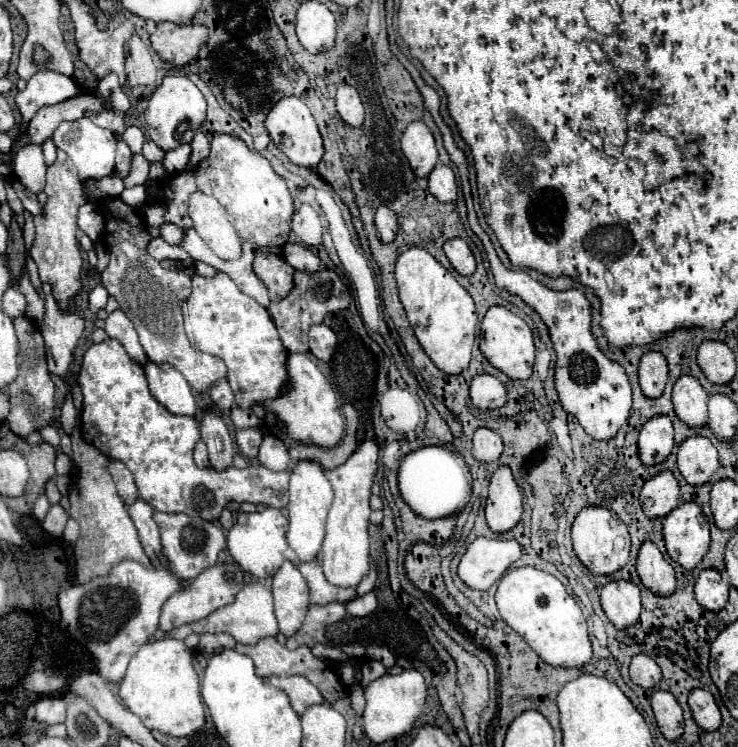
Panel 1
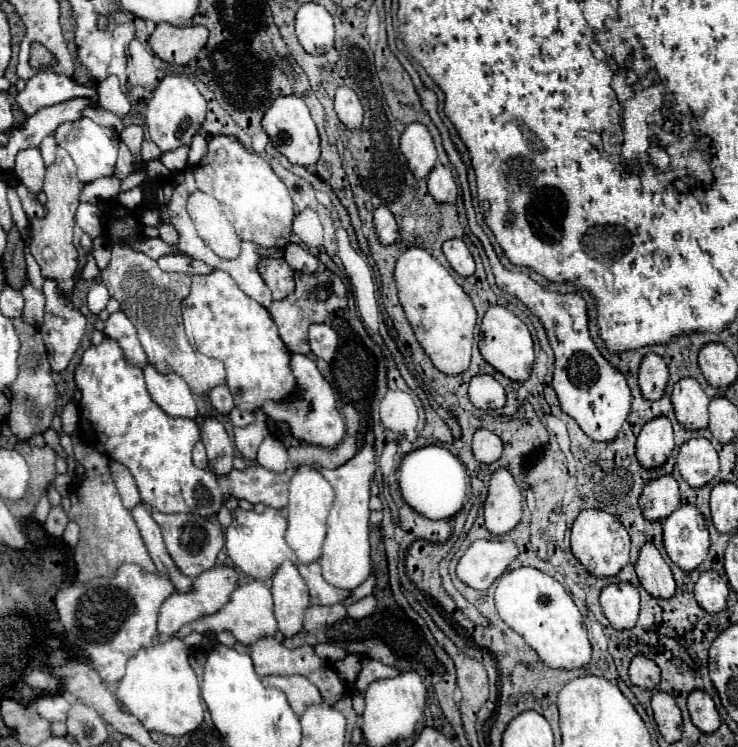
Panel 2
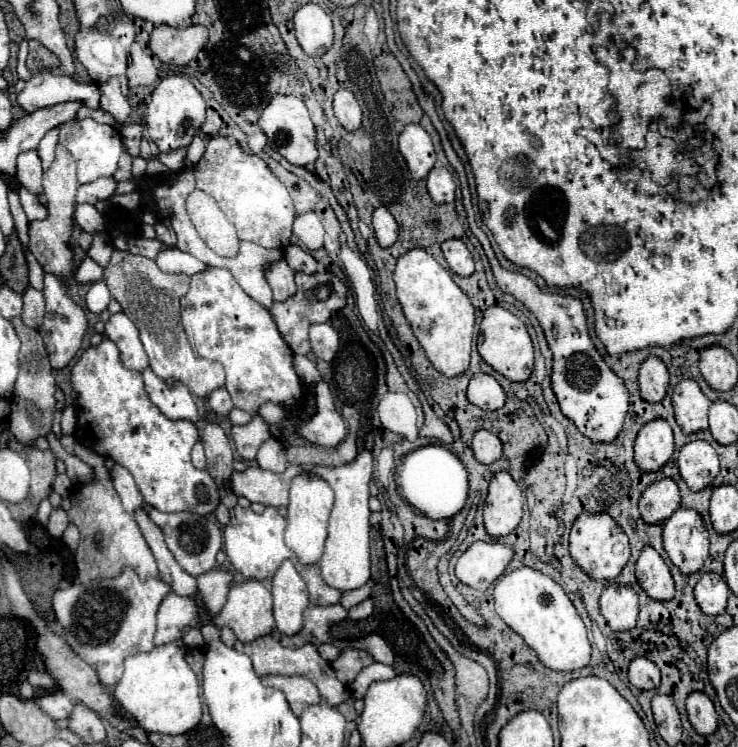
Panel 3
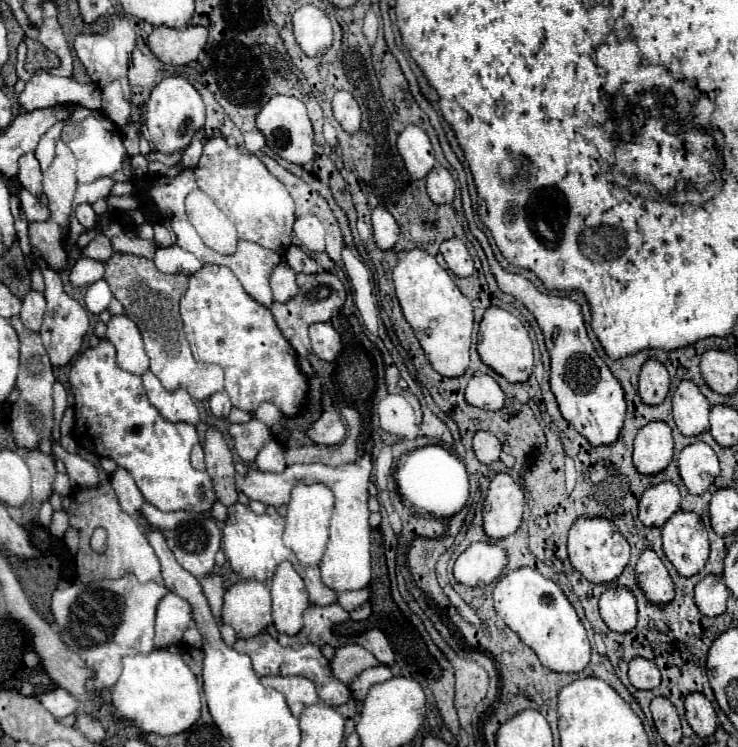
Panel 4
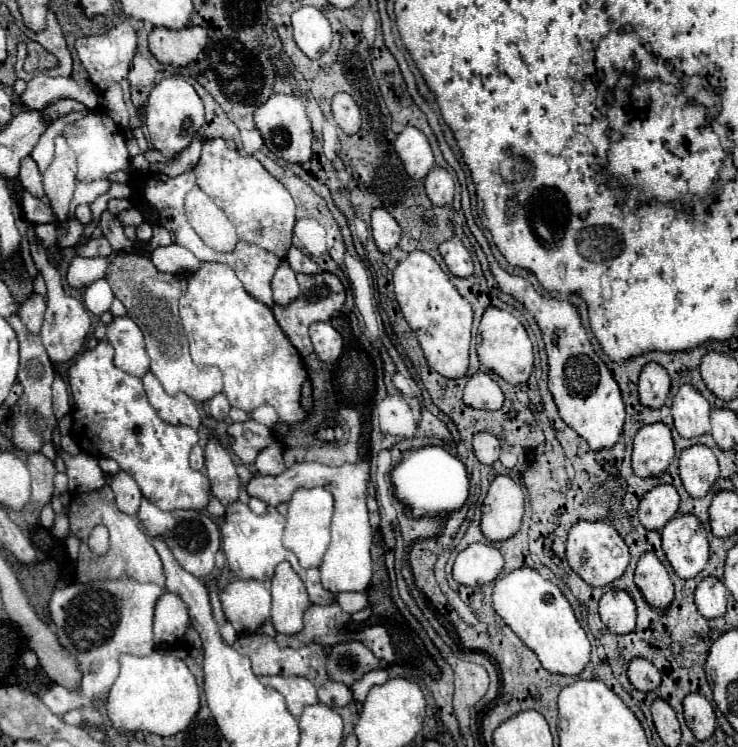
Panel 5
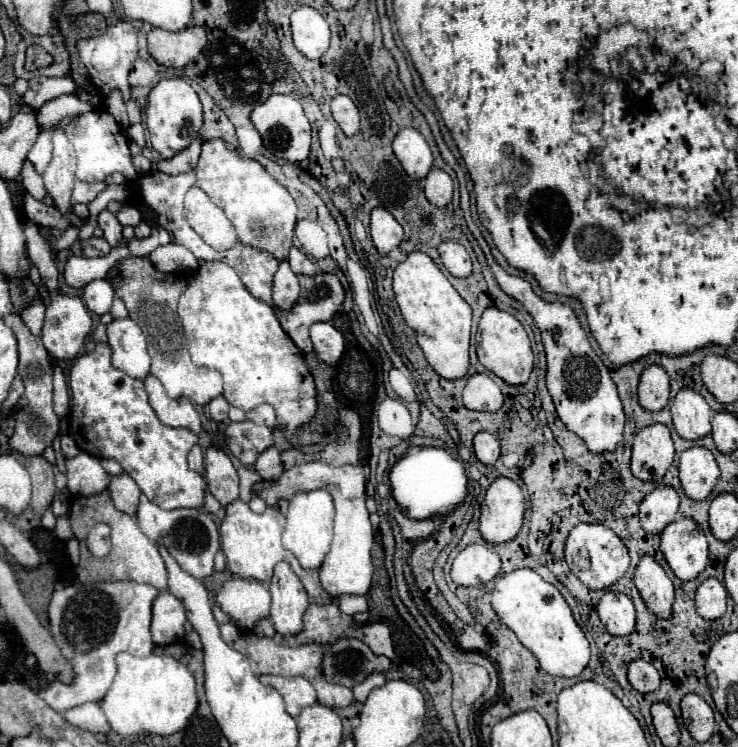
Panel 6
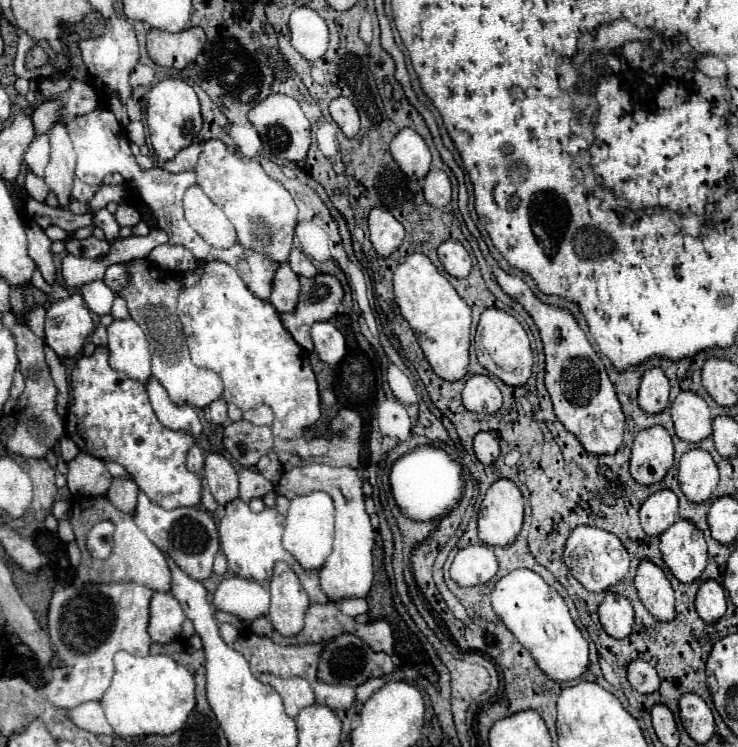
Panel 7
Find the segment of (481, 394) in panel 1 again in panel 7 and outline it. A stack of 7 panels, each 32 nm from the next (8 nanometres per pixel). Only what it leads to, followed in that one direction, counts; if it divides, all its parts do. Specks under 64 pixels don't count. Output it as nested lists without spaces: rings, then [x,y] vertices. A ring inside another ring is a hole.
[[[490,376],[468,378],[468,382],[462,390],[462,400],[470,412],[494,414],[502,406],[502,394]]]

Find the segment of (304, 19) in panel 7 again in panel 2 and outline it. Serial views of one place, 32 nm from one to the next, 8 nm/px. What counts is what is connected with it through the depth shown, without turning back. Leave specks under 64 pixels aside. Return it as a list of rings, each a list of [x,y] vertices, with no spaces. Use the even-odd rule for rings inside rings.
[[[306,2],[296,14],[296,36],[308,54],[322,54],[334,46],[334,18],[316,2]]]

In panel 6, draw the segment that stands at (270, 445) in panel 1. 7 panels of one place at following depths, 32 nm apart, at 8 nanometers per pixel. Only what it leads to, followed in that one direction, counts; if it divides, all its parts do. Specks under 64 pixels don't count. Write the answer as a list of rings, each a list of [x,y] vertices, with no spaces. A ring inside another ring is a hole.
[[[270,446],[268,450],[264,450],[256,464],[254,464],[254,470],[262,476],[262,478],[272,478],[276,480],[276,476],[280,476],[284,472],[284,466],[282,466],[282,460],[280,460],[280,450],[276,446]]]

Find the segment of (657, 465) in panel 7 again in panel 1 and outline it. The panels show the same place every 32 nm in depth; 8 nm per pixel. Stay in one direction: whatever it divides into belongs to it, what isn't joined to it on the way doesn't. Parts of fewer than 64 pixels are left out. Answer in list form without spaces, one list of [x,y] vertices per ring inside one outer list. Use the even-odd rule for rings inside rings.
[[[658,414],[642,426],[638,438],[638,452],[640,452],[640,460],[646,466],[662,462],[672,452],[674,448],[672,432],[674,432],[672,422],[666,414]]]

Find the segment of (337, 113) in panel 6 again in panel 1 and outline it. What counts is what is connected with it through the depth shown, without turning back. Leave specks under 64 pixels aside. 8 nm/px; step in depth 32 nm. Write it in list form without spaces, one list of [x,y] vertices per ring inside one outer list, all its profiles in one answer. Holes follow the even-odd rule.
[[[342,84],[338,88],[338,94],[336,94],[336,110],[338,110],[340,118],[348,126],[358,128],[364,122],[364,106],[362,106],[360,94],[356,92],[356,88],[352,88],[348,84]]]

